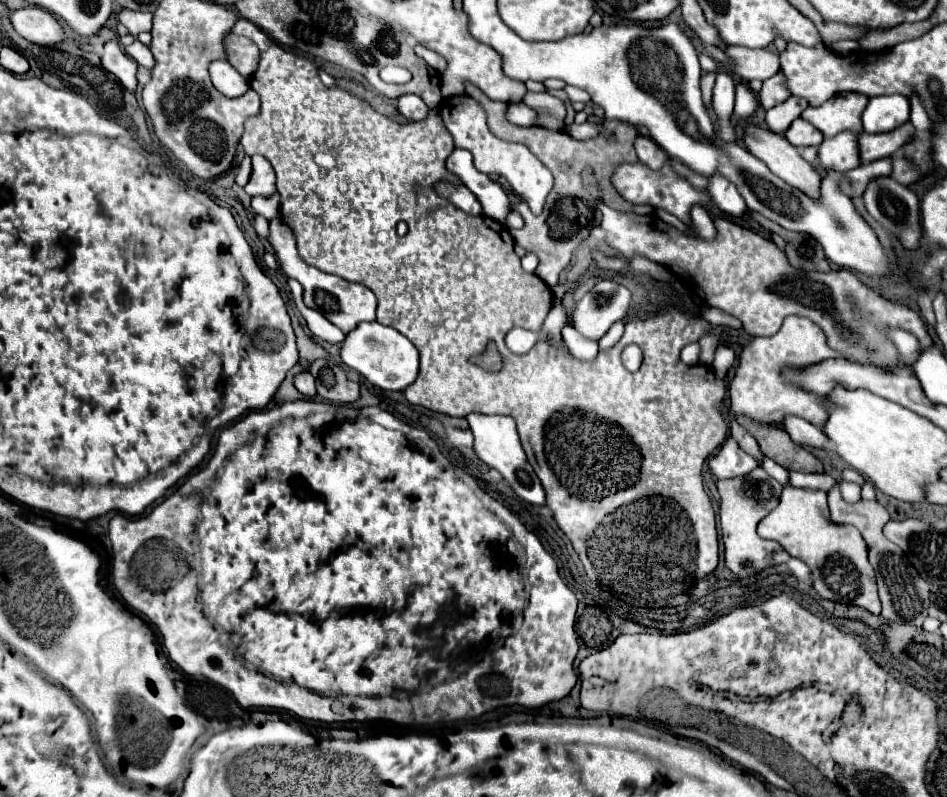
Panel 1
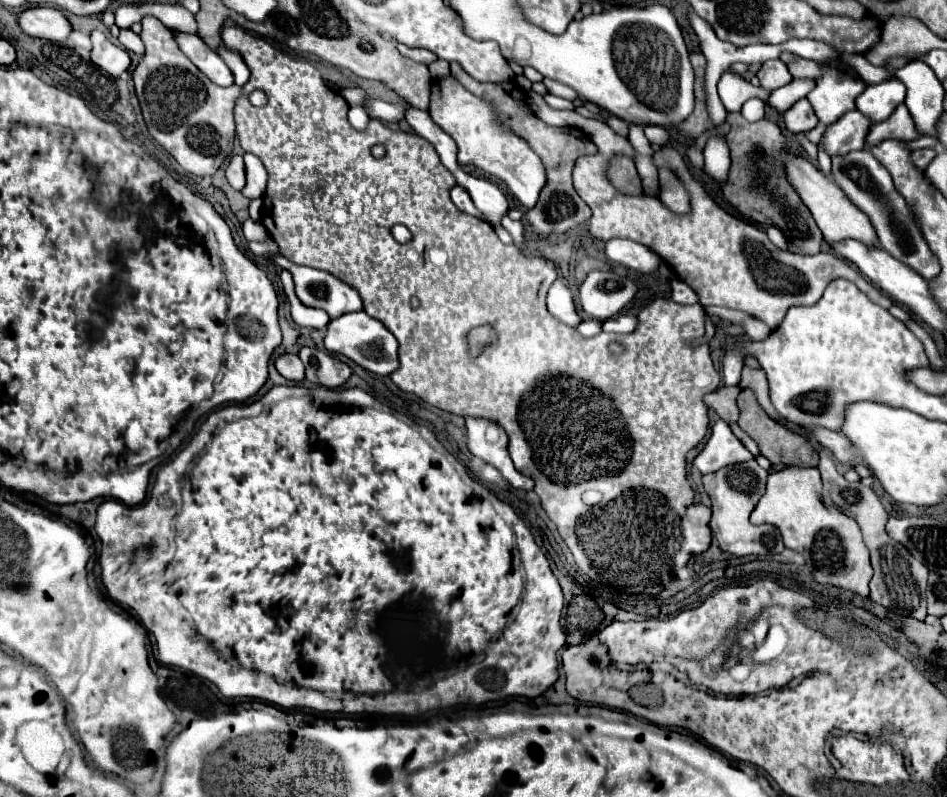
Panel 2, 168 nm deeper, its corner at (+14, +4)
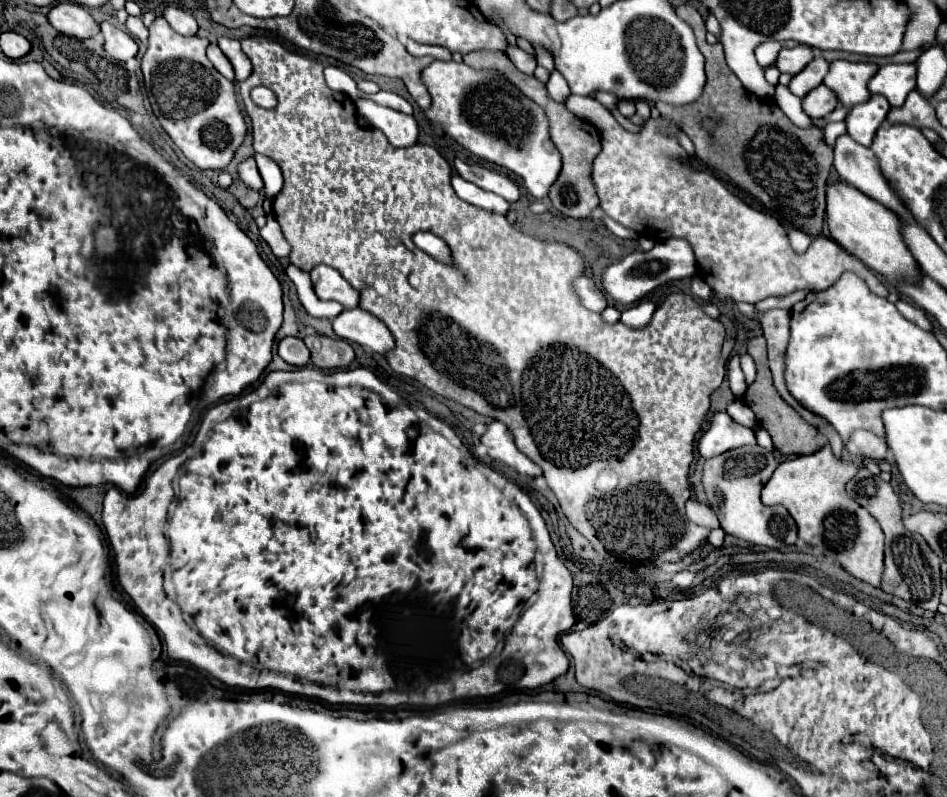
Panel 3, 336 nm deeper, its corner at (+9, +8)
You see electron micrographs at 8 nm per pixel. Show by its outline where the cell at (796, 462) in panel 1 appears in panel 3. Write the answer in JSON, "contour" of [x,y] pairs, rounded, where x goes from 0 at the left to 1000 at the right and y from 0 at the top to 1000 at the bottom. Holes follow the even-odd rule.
{"contour":[[[794,423],[790,428],[790,443],[798,453],[800,471],[798,471],[798,478],[790,486],[786,503],[798,518],[800,531],[813,541],[817,561],[830,571],[855,571],[855,568],[862,568],[864,563],[868,563],[872,558],[872,548],[868,543],[864,543],[864,538],[860,538],[855,531],[847,528],[847,523],[834,508],[830,508],[830,503],[826,503],[822,491],[817,488],[813,463],[811,463],[811,448],[809,448],[809,425],[807,423]]]}

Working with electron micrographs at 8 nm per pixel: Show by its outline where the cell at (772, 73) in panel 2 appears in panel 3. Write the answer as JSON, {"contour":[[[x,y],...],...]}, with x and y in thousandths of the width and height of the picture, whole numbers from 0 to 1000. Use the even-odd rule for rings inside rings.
{"contour":[[[841,56],[836,61],[826,61],[822,69],[822,77],[819,77],[819,84],[826,92],[841,94],[860,74],[860,69],[862,69],[862,64],[855,61],[853,56]]]}

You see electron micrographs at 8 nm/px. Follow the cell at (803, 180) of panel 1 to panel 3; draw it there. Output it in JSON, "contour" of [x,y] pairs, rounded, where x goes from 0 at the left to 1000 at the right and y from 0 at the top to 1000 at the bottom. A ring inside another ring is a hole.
{"contour":[[[885,227],[874,232],[872,237],[872,277],[876,285],[876,295],[883,305],[887,305],[893,315],[904,320],[912,332],[917,332],[923,343],[931,345],[938,355],[955,353],[969,355],[971,353],[971,332],[963,322],[959,307],[952,302],[952,277],[946,267],[936,262],[931,255],[919,250],[904,235]]]}

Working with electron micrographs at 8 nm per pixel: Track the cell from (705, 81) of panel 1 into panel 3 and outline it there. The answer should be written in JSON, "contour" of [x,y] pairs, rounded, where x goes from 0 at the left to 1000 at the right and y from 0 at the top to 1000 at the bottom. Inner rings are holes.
{"contour":[[[716,6],[714,16],[731,34],[735,44],[737,59],[741,69],[746,72],[746,97],[748,99],[741,112],[741,122],[737,122],[733,132],[718,132],[718,134],[693,132],[693,137],[697,139],[697,144],[707,147],[720,159],[720,164],[731,174],[735,184],[735,197],[741,199],[748,210],[767,217],[773,225],[773,230],[777,230],[779,235],[796,245],[815,270],[824,270],[824,277],[826,277],[826,265],[828,265],[828,270],[838,280],[838,285],[847,287],[853,295],[864,295],[868,290],[870,262],[872,262],[872,230],[874,230],[876,212],[879,212],[879,184],[874,184],[870,174],[870,162],[862,157],[853,162],[845,162],[826,142],[826,137],[815,124],[803,124],[796,117],[784,112],[784,104],[779,102],[779,97],[775,97],[775,92],[765,77],[762,56],[746,54],[746,31],[743,31],[741,19],[731,6]],[[743,147],[754,147],[762,152],[758,154],[754,172],[748,172],[748,167],[739,159],[739,149]]]}

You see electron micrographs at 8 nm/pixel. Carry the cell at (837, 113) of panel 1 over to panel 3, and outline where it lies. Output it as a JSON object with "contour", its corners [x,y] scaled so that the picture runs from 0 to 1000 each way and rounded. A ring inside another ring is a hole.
{"contour":[[[879,77],[870,104],[883,114],[891,134],[902,134],[917,127],[917,102],[927,89],[925,79],[900,79],[900,77]]]}

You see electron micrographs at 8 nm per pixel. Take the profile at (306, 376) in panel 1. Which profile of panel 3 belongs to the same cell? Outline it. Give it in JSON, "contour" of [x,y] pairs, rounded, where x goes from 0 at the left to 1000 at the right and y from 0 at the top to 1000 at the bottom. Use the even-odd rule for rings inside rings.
{"contour":[[[300,423],[300,425],[294,430],[294,445],[296,445],[302,455],[315,458],[315,460],[319,460],[319,458],[323,458],[323,455],[327,453],[327,443],[325,443],[321,428],[315,425],[315,423]]]}

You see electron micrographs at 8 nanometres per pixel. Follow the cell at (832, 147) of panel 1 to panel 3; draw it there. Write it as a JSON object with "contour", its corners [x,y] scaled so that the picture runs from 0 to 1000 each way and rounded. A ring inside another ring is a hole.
{"contour":[[[919,119],[919,124],[910,132],[902,132],[893,147],[895,167],[902,172],[902,177],[919,184],[921,174],[936,149],[940,139],[940,129],[929,119]]]}

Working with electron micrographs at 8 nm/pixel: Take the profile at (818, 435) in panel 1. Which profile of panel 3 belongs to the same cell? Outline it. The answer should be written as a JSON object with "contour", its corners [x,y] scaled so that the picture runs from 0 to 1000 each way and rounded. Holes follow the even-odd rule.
{"contour":[[[902,541],[893,563],[902,573],[919,573],[925,578],[938,576],[938,571],[940,571],[936,553],[919,541]]]}

